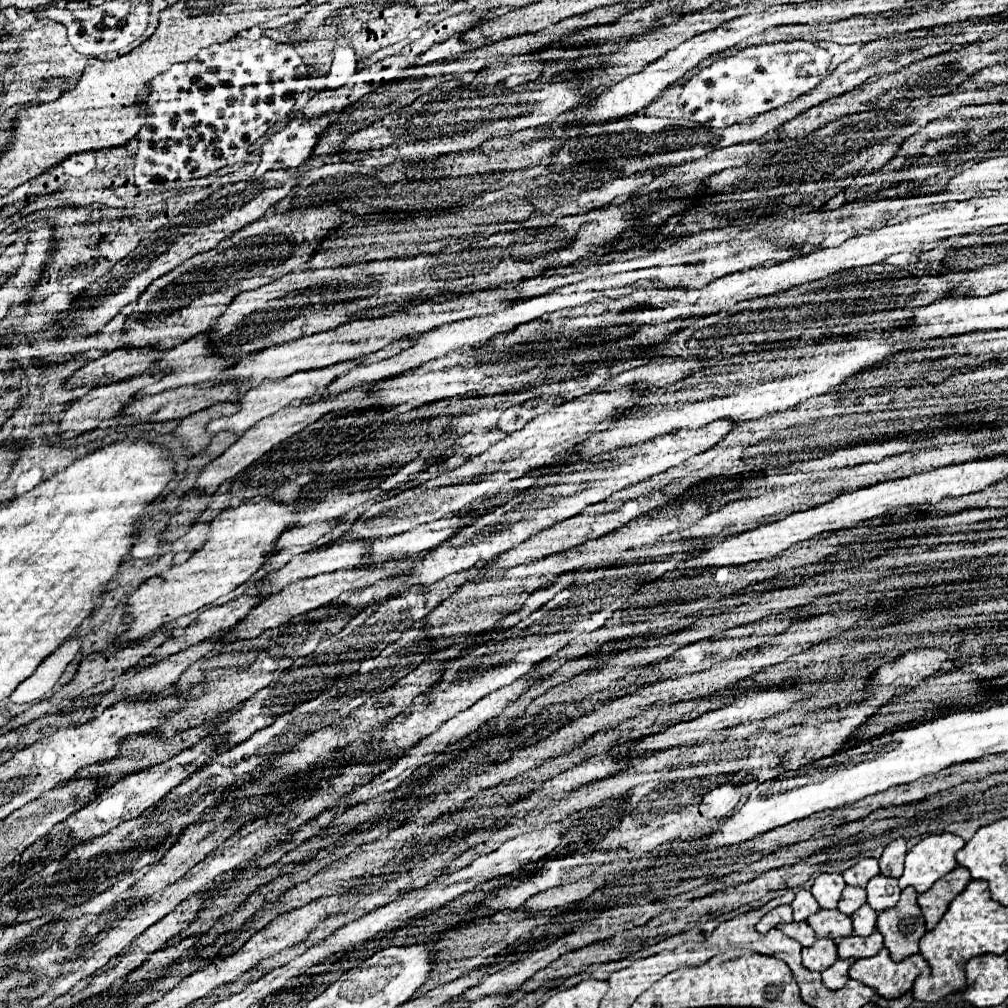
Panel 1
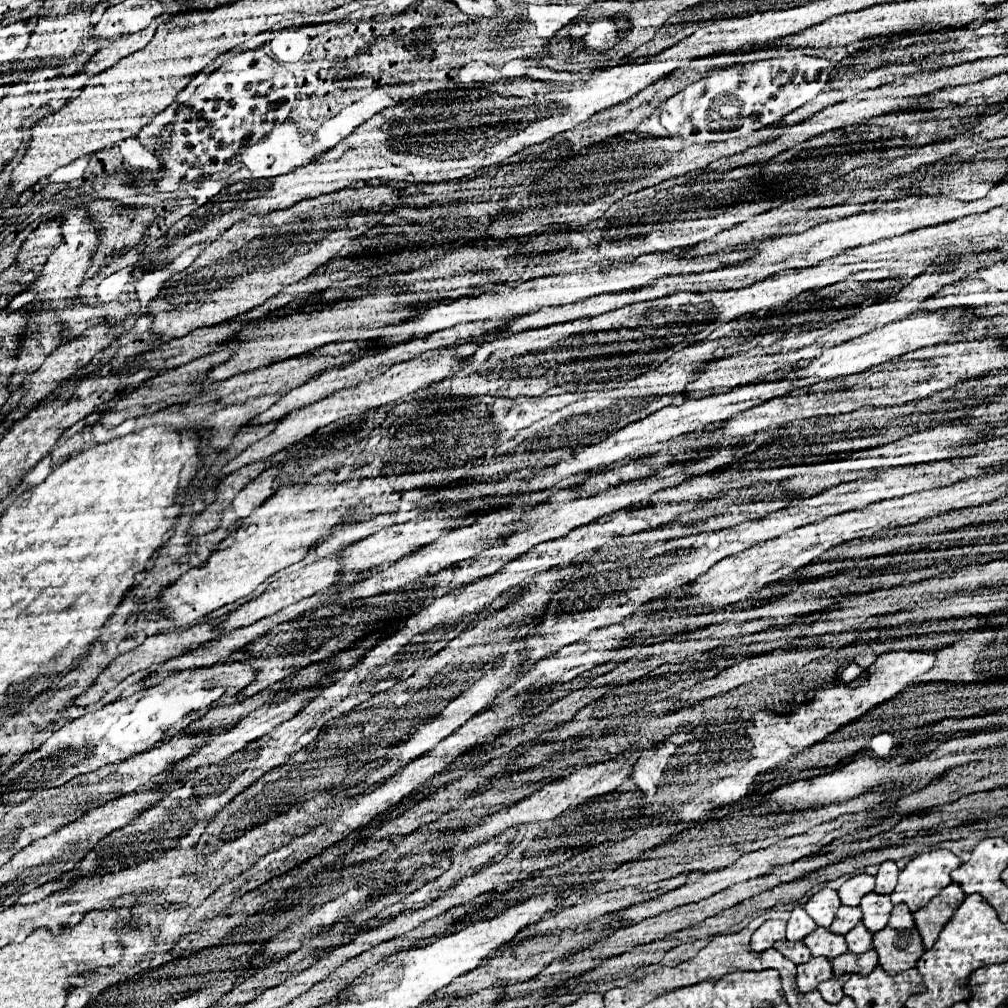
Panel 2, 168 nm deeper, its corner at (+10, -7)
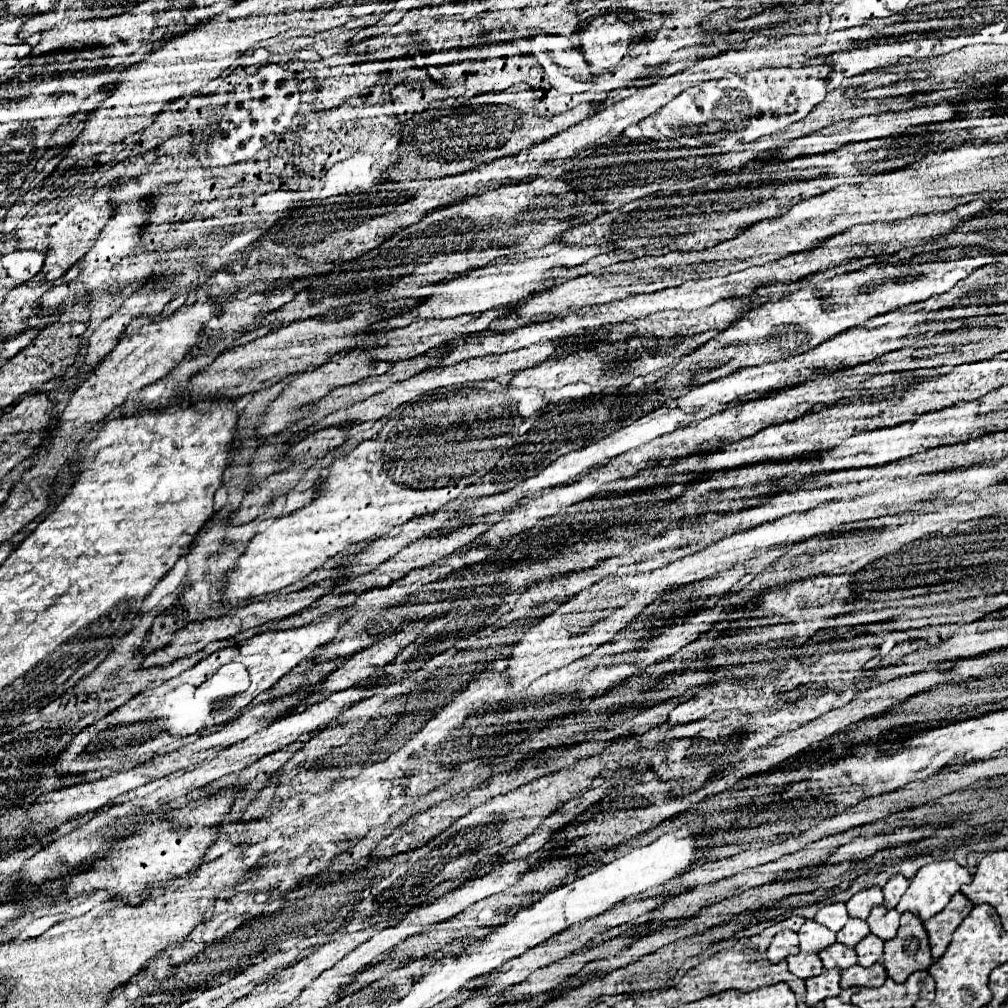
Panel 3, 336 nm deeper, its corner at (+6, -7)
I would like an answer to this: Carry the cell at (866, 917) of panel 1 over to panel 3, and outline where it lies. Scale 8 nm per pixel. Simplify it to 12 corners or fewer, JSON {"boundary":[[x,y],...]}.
{"boundary":[[868,934],[854,946],[858,964],[872,966],[882,960],[884,942]]}

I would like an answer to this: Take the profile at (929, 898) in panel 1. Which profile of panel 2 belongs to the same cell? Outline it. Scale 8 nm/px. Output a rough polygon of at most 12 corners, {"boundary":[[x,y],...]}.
{"boundary":[[950,884],[914,914],[926,948],[954,916],[966,894]]}

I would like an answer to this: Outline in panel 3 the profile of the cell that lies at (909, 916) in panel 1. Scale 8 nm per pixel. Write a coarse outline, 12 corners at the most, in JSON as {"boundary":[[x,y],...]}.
{"boundary":[[904,912],[884,942],[882,964],[894,982],[932,964],[928,934]]}

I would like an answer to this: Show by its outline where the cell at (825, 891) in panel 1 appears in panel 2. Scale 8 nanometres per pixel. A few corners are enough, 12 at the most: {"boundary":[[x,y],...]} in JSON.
{"boundary":[[824,888],[806,902],[810,918],[828,928],[840,908],[834,890]]}

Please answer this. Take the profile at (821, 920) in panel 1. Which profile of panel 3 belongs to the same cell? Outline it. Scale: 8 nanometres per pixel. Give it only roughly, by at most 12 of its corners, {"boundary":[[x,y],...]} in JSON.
{"boundary":[[842,944],[818,952],[824,968],[850,968],[856,952]]}

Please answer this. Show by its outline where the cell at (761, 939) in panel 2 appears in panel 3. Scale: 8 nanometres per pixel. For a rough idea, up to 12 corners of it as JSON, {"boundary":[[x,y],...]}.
{"boundary":[[782,930],[772,938],[766,958],[772,964],[798,954],[798,936]]}

